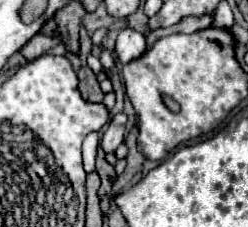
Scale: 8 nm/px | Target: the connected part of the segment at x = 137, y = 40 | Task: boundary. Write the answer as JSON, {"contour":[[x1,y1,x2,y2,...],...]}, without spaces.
{"contour":[[129,27,123,29,117,37,115,53,121,63,129,63,131,59,137,59,143,53,143,33]]}

